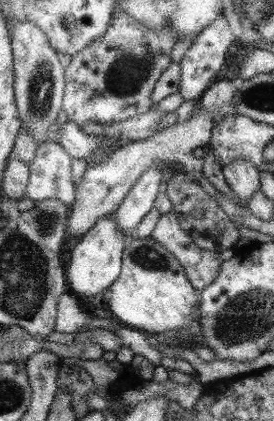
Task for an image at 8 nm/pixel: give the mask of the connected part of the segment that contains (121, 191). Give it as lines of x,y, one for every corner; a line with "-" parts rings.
204,108
198,114
188,118
188,121
178,121
176,125
158,131
154,136
140,142
123,144
118,150
110,154
108,160
98,165
88,167
81,176
82,180
75,184
77,196
70,205
70,213
67,220
67,236
78,238
83,236
107,214
116,213
118,207
128,197
130,190
136,185
138,177
150,166
160,164
178,164
182,172
186,173
190,180
195,181
202,173
204,164
194,156
194,150
204,148
212,141
214,130
214,118
206,113

